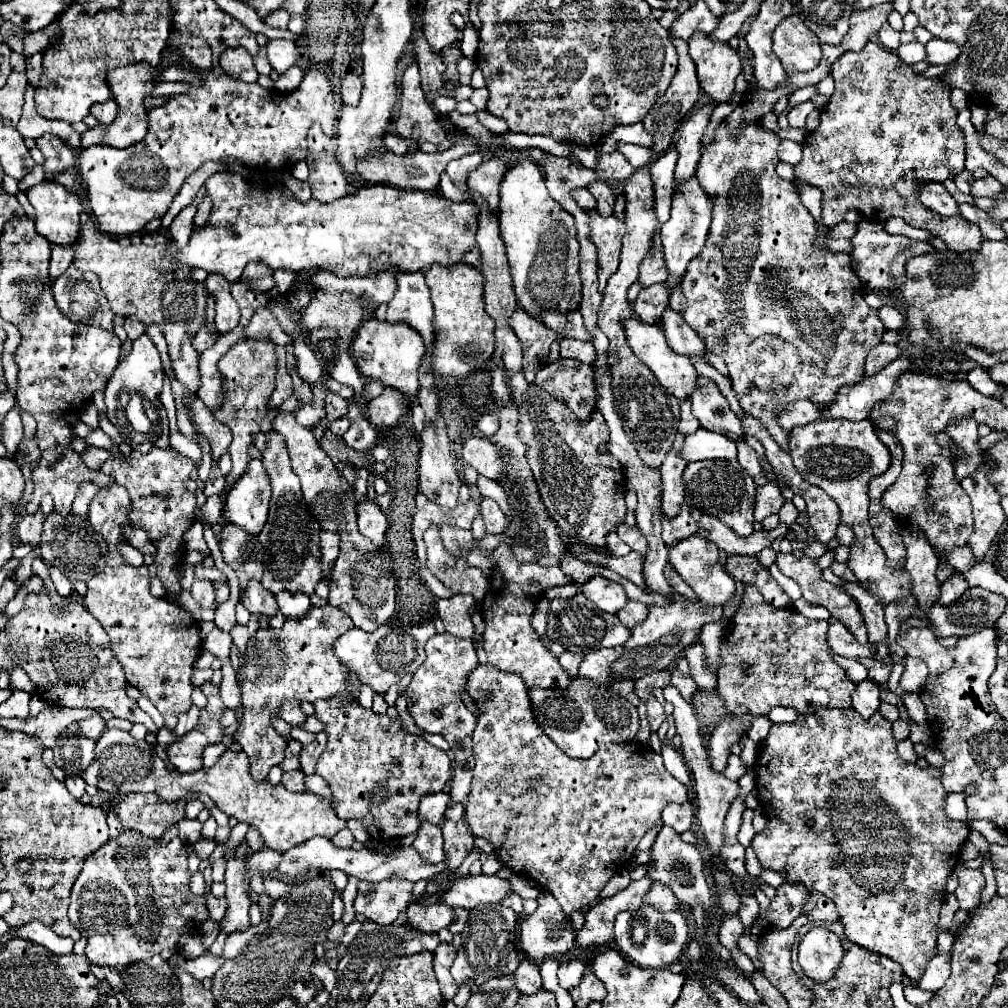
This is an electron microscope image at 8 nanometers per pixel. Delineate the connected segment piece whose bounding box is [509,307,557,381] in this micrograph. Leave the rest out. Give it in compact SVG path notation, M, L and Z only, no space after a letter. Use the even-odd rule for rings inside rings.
M521 307L513 311L509 325L517 333L523 347L523 375L527 381L533 381L537 371L547 365L549 347L557 339L557 335L535 317L529 317Z

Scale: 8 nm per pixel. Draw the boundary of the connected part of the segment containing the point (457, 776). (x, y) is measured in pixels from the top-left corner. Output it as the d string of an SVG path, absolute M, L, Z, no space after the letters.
M451 633L433 635L425 643L427 659L415 671L407 693L411 701L411 715L427 733L439 733L455 753L455 773L451 783L451 801L449 803L465 803L471 791L471 773L473 773L473 751L471 751L471 733L475 729L475 715L463 703L463 689L469 673L479 665L477 653L471 639L459 639Z

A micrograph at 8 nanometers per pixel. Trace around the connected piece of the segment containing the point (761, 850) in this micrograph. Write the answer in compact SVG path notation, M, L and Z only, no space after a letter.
M819 709L813 715L799 715L797 721L793 723L773 723L767 739L759 745L759 753L753 769L755 769L757 797L769 821L767 829L755 835L753 839L753 849L757 853L761 867L783 873L787 883L801 883L809 891L819 891L825 897L829 897L839 911L839 921L845 925L845 933L851 943L857 943L867 951L891 957L903 967L907 977L919 981L925 971L925 965L935 957L935 941L937 941L935 923L945 897L945 883L955 863L959 861L961 845L969 833L965 821L953 821L943 813L943 799L947 797L947 793L939 781L941 771L935 767L921 769L915 763L903 763L897 757L897 741L891 735L891 723L883 719L879 711L875 711L869 719L861 719L859 713L855 713L853 709Z

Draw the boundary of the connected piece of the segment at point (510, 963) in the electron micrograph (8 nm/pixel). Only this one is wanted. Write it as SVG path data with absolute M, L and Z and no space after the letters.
M499 903L497 905L479 905L479 907L471 909L465 931L461 933L463 945L457 951L457 957L451 965L451 975L455 977L455 981L461 985L467 979L471 979L477 985L481 985L487 979L515 973L515 969L519 965L515 927L517 927L517 915L513 913L513 909L507 909Z

